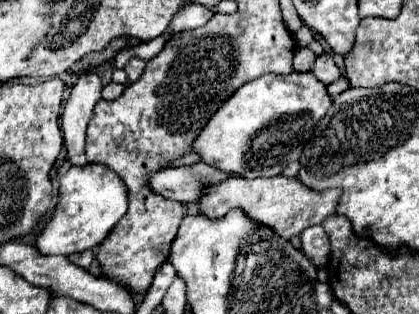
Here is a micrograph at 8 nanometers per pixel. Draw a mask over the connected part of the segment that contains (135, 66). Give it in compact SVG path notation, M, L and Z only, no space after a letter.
M131 59L123 69L125 69L125 73L129 75L129 81L133 83L133 81L137 81L139 77L141 77L141 73L143 73L143 69L145 69L145 65L147 65L147 61L145 59Z

